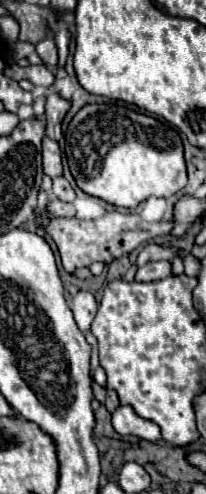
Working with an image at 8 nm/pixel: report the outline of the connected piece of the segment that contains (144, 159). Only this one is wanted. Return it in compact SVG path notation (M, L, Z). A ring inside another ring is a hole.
M87 104L83 106L67 126L65 132L65 156L69 170L77 186L89 194L97 196L113 206L137 208L149 196L169 198L187 184L187 168L183 158L183 142L179 132L167 122L139 114L125 104Z

